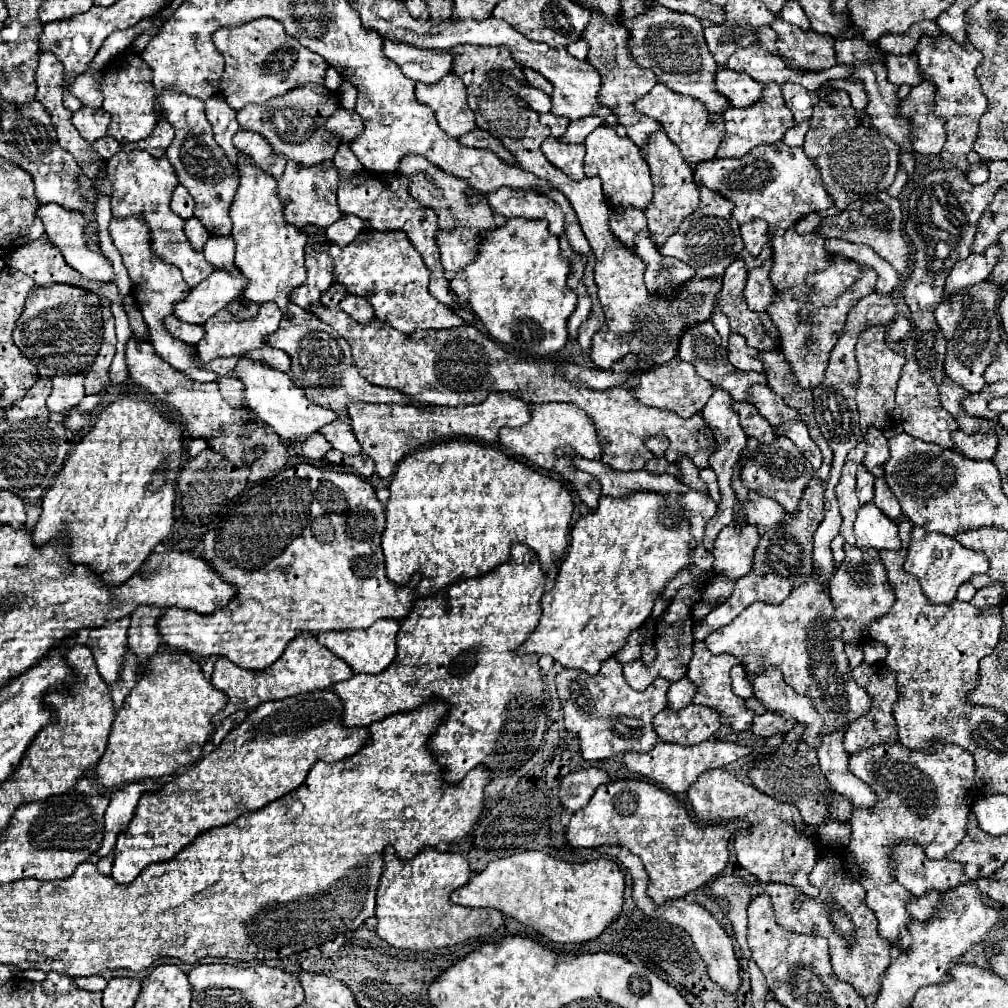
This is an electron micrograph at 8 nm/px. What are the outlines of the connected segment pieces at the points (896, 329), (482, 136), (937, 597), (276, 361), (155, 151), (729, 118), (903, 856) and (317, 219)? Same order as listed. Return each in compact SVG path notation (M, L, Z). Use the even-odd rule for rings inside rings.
M897 316L897 318L889 324L889 332L887 332L887 334L889 334L889 340L891 340L891 342L899 342L899 340L903 340L903 338L907 336L909 330L911 330L909 320Z
M475 128L473 132L469 132L469 134L461 136L459 140L461 140L461 144L465 144L465 146L479 146L479 148L487 148L487 150L495 152L495 154L497 154L503 162L507 162L507 164L517 164L517 158L515 158L507 148L503 148L501 140L499 140L499 138L495 138L495 136L491 136L491 134L489 134L489 132L485 132L485 130Z
M913 526L909 548L907 548L907 560L903 568L919 580L923 594L927 596L929 602L949 604L955 600L955 592L963 582L967 582L973 574L987 572L987 556L981 550L969 550L957 544L957 540L945 534L929 532L921 526Z
M267 346L267 348L259 348L259 350L251 350L251 352L247 352L247 356L251 356L253 360L267 362L267 364L271 364L273 368L281 368L283 372L289 372L289 368L291 368L291 358L289 358L289 354L283 352L283 350L279 350L279 348Z
M159 120L157 126L153 128L153 132L145 140L139 142L139 148L151 152L153 156L163 156L165 150L167 150L167 146L173 140L173 134L175 134L173 126L167 120Z
M769 84L765 86L763 98L757 104L749 108L729 108L729 112L723 114L723 124L725 124L725 136L721 140L721 146L715 158L741 158L759 144L773 144L781 140L785 130L791 128L795 120L793 120L791 110L783 102L781 88L777 84Z
M901 842L895 848L895 876L911 894L923 896L931 890L939 894L955 890L963 880L963 864L955 860L929 860L921 846L911 842Z
M331 160L315 164L313 168L305 168L297 162L287 162L285 172L277 182L277 198L283 204L285 220L297 228L301 228L303 224L317 224L321 228L331 226L341 218L341 210L335 200L337 186L339 186L339 176Z

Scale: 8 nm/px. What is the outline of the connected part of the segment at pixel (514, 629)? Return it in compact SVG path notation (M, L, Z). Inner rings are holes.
M517 544L513 554L509 556L509 560L495 568L493 572L487 572L483 578L471 578L471 580L463 580L457 582L453 586L443 588L441 592L429 596L429 598L421 598L415 602L415 606L411 608L409 616L401 622L401 630L397 634L397 658L391 666L387 666L381 674L355 674L351 680L345 682L337 682L333 684L333 692L339 696L339 700L343 702L343 716L341 716L341 724L343 726L369 726L371 722L383 720L393 712L405 712L405 710L413 710L417 706L421 706L423 702L427 702L429 698L443 698L447 702L451 702L451 720L449 716L443 720L443 724L439 726L439 732L431 738L431 750L435 752L435 756L439 756L439 762L447 768L447 780L449 782L459 782L463 778L463 774L467 774L469 770L473 770L477 764L485 764L491 766L491 778L497 778L499 774L511 770L511 768L521 768L527 760L531 760L531 756L535 754L535 750L541 744L543 732L545 732L545 724L547 724L547 716L545 716L545 704L543 704L543 682L541 682L541 672L537 666L539 656L537 654L515 654L517 646L521 646L529 632L533 632L533 628L539 622L541 616L541 596L543 596L543 586L545 586L545 574L541 570L539 558L535 556L535 552L523 544Z

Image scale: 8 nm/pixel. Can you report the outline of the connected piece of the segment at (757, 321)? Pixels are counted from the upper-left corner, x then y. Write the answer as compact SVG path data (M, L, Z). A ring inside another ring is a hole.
M735 260L729 264L729 268L725 270L723 274L723 288L717 296L719 300L719 306L721 306L721 312L729 318L729 324L731 324L731 332L737 332L741 336L745 336L747 340L747 346L753 346L761 352L771 352L771 350L777 350L779 344L781 344L781 336L779 336L779 330L777 326L773 324L773 320L767 316L767 314L759 314L759 312L751 312L745 304L745 298L743 298L743 286L745 286L745 280L747 280L747 268L745 268L745 262L743 260Z

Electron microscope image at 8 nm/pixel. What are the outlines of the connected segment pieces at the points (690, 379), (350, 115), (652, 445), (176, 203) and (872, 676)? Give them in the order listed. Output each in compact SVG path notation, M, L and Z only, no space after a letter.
M673 360L673 362L667 362L663 366L657 366L657 368L651 368L647 372L641 372L639 386L631 388L631 394L633 394L633 398L637 398L645 406L673 410L681 418L689 418L689 416L693 416L693 414L703 410L703 406L707 404L709 396L713 394L713 384L709 384L707 380L697 376L693 364L683 362L683 360L679 360L679 362Z
M337 108L337 112L327 118L325 128L339 138L339 144L351 144L365 130L361 116L355 110L345 108Z
M655 436L655 438L649 438L649 450L655 454L655 456L663 456L665 450L667 450L669 442L663 438L663 436Z
M181 184L175 188L175 192L173 192L173 200L171 200L171 210L175 212L175 214L179 214L183 220L185 218L189 218L189 216L193 216L193 198L189 196L189 192L187 192L187 188L183 188Z
M861 662L853 672L853 680L869 694L869 698L873 700L873 706L869 710L869 714L853 720L847 728L845 728L845 738L843 738L843 746L845 752L849 756L861 752L863 748L871 748L877 744L897 744L899 742L899 732L895 726L895 718L893 718L893 706L899 702L899 686L895 676L889 672L889 668L885 668L885 664L873 664L867 666L865 662Z

